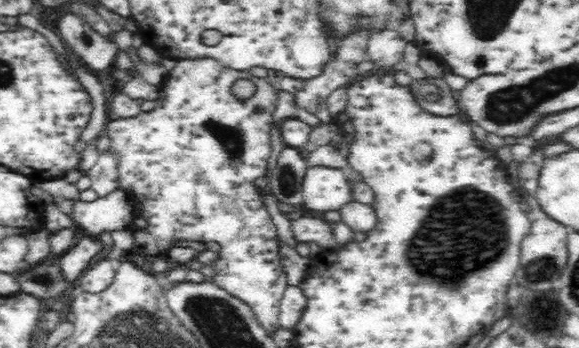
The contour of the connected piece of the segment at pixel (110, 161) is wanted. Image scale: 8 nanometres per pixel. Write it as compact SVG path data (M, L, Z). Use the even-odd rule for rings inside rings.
M100 152L96 163L87 174L91 179L90 188L98 196L97 200L102 200L105 196L113 194L119 186L116 159L111 152Z

